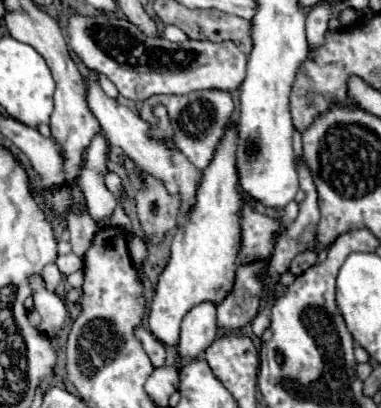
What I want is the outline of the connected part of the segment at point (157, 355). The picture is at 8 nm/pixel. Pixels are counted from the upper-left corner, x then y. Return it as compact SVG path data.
M136 326L134 328L134 336L142 342L144 346L144 352L150 356L152 364L154 366L164 366L164 358L166 358L166 352L164 352L164 346L162 342L158 342L150 330L146 330L144 326Z

